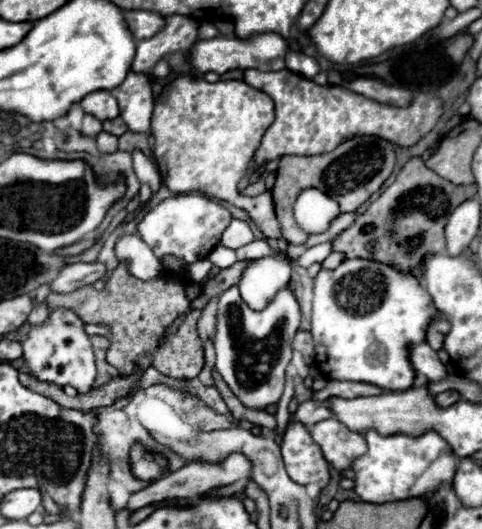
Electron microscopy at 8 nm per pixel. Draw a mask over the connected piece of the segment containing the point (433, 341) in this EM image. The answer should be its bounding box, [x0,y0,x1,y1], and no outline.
[426,317,450,351]

